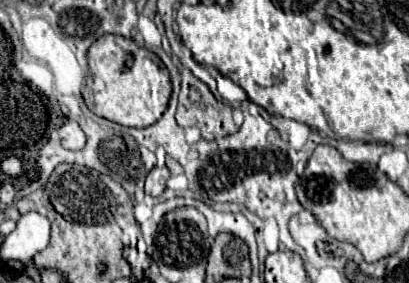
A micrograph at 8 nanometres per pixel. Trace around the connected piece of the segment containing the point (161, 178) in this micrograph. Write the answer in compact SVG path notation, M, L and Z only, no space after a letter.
M152 167L150 173L146 175L146 193L154 195L154 197L162 195L168 177L170 177L170 173L168 173L166 167L162 167L162 169L160 167Z

